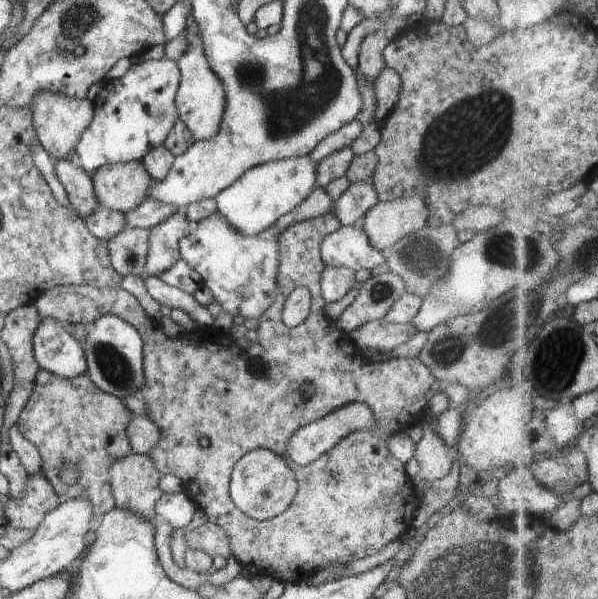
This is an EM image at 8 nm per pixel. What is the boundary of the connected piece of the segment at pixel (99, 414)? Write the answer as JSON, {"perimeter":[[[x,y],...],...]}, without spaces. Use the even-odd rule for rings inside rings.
{"perimeter":[[[42,369],[36,375],[32,394],[18,416],[16,428],[38,449],[41,472],[54,489],[58,502],[74,498],[90,500],[98,523],[115,507],[110,468],[116,460],[133,453],[126,434],[132,415],[121,399],[100,390],[86,374],[66,380]],[[68,464],[75,465],[79,474],[72,485],[64,483],[60,476],[61,469]]]}

